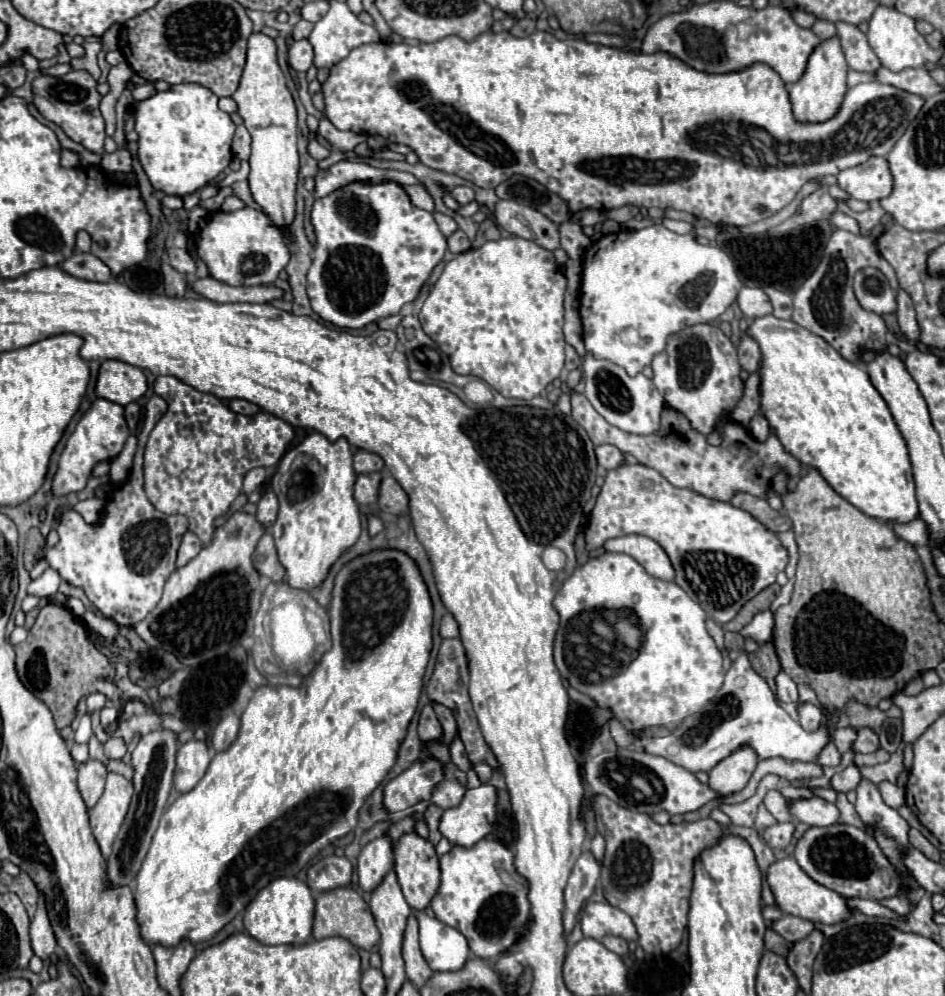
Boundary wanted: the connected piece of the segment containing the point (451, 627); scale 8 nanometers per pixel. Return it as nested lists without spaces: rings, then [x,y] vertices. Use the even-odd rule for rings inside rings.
[[[447,612],[441,620],[441,626],[439,626],[439,634],[441,638],[457,638],[459,636],[459,626],[455,622],[455,618]]]

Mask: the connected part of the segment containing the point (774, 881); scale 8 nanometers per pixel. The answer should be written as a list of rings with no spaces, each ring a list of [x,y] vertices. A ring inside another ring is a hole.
[[[793,857],[777,860],[767,868],[767,884],[775,896],[775,906],[785,914],[793,914],[793,916],[799,916],[811,922],[823,922],[823,924],[835,924],[851,916],[851,910],[845,906],[845,898],[817,884],[815,880],[809,880],[809,876],[801,872],[801,866]]]

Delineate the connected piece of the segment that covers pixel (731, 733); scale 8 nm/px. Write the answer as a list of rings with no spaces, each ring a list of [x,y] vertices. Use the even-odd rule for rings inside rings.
[[[741,652],[737,660],[733,660],[729,672],[725,674],[725,682],[721,686],[721,690],[715,694],[715,698],[703,708],[703,712],[699,712],[697,716],[689,718],[689,724],[685,726],[685,722],[673,730],[669,736],[663,738],[645,738],[643,742],[643,750],[661,758],[671,760],[677,766],[683,766],[685,770],[697,774],[701,770],[709,772],[713,766],[717,766],[725,756],[731,756],[733,752],[737,752],[743,746],[751,746],[759,760],[765,758],[785,758],[785,760],[801,760],[801,762],[815,762],[817,754],[821,752],[821,748],[829,742],[829,730],[827,728],[819,728],[817,732],[805,732],[795,720],[791,720],[791,716],[781,708],[781,704],[777,702],[775,694],[771,692],[771,688],[767,686],[765,678],[761,678],[749,660],[749,654]]]

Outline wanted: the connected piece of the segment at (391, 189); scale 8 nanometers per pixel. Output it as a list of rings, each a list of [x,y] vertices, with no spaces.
[[[391,180],[379,184],[351,182],[315,200],[311,224],[315,230],[315,252],[307,274],[307,294],[311,308],[339,328],[363,328],[369,322],[399,314],[403,304],[417,298],[421,286],[447,252],[447,238],[441,236],[433,214],[413,206],[405,188]]]

